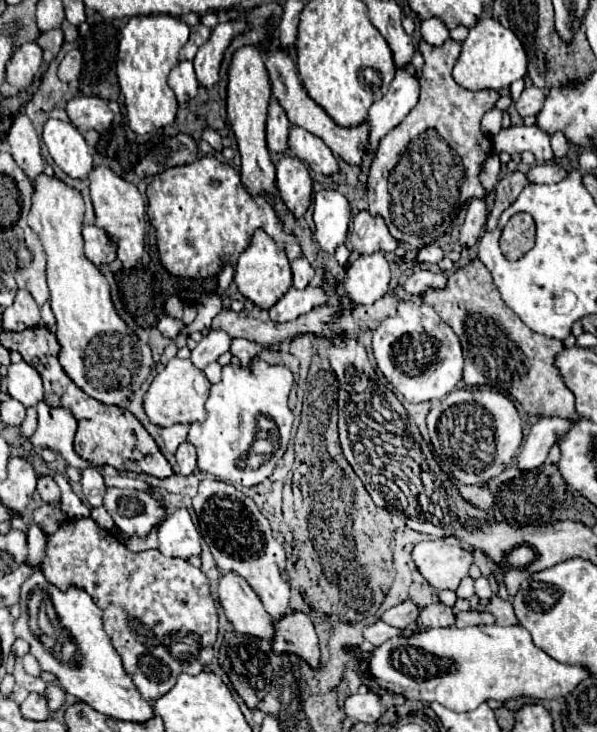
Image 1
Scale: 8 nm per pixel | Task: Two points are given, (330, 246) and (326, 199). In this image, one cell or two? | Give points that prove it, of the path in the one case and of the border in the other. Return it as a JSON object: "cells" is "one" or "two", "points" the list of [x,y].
{"cells":"one","points":[[338,221]]}

